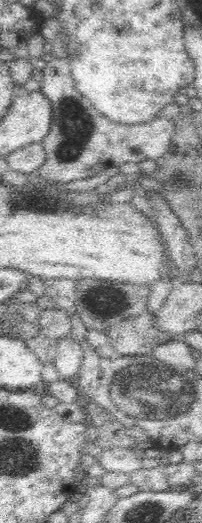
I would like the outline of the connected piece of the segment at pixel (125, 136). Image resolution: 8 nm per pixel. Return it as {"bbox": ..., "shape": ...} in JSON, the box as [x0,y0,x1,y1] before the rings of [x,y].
{"bbox":[39,58,176,183],"shape":[[[54,58],[47,61],[42,70],[40,91],[52,104],[52,125],[50,133],[40,143],[45,151],[45,162],[39,175],[46,182],[70,183],[91,179],[105,169],[123,163],[142,163],[164,158],[170,151],[172,137],[176,132],[174,117],[156,118],[148,123],[122,125],[100,115],[88,99],[77,89],[71,76],[68,58]]]}

